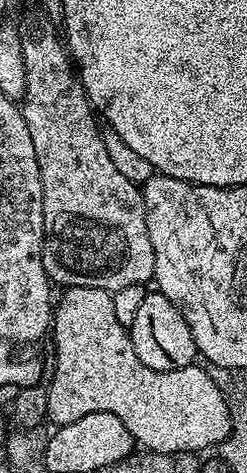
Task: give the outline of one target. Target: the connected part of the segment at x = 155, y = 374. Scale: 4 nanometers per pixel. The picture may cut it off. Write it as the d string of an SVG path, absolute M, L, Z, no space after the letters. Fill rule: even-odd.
M77 286L76 288L66 289L62 293L63 297L58 297L57 303L53 308L53 340L55 336L55 373L51 376L51 384L46 385L47 389L47 420L55 426L66 426L69 422L77 422L83 420L85 414L97 414L104 412L105 414L113 414L117 420L123 423L123 428L129 430L132 441L140 449L149 452L160 452L161 454L177 454L178 452L193 452L203 454L206 448L214 449L219 446L223 439L231 432L231 414L229 406L225 402L225 398L221 394L221 390L217 386L217 382L213 382L213 378L209 378L206 367L200 366L198 363L185 366L181 370L149 370L149 366L145 366L145 362L141 362L141 358L137 358L137 350L133 350L133 342L128 329L121 326L121 322L117 322L117 314L113 311L113 295L110 292L94 288L93 286Z

